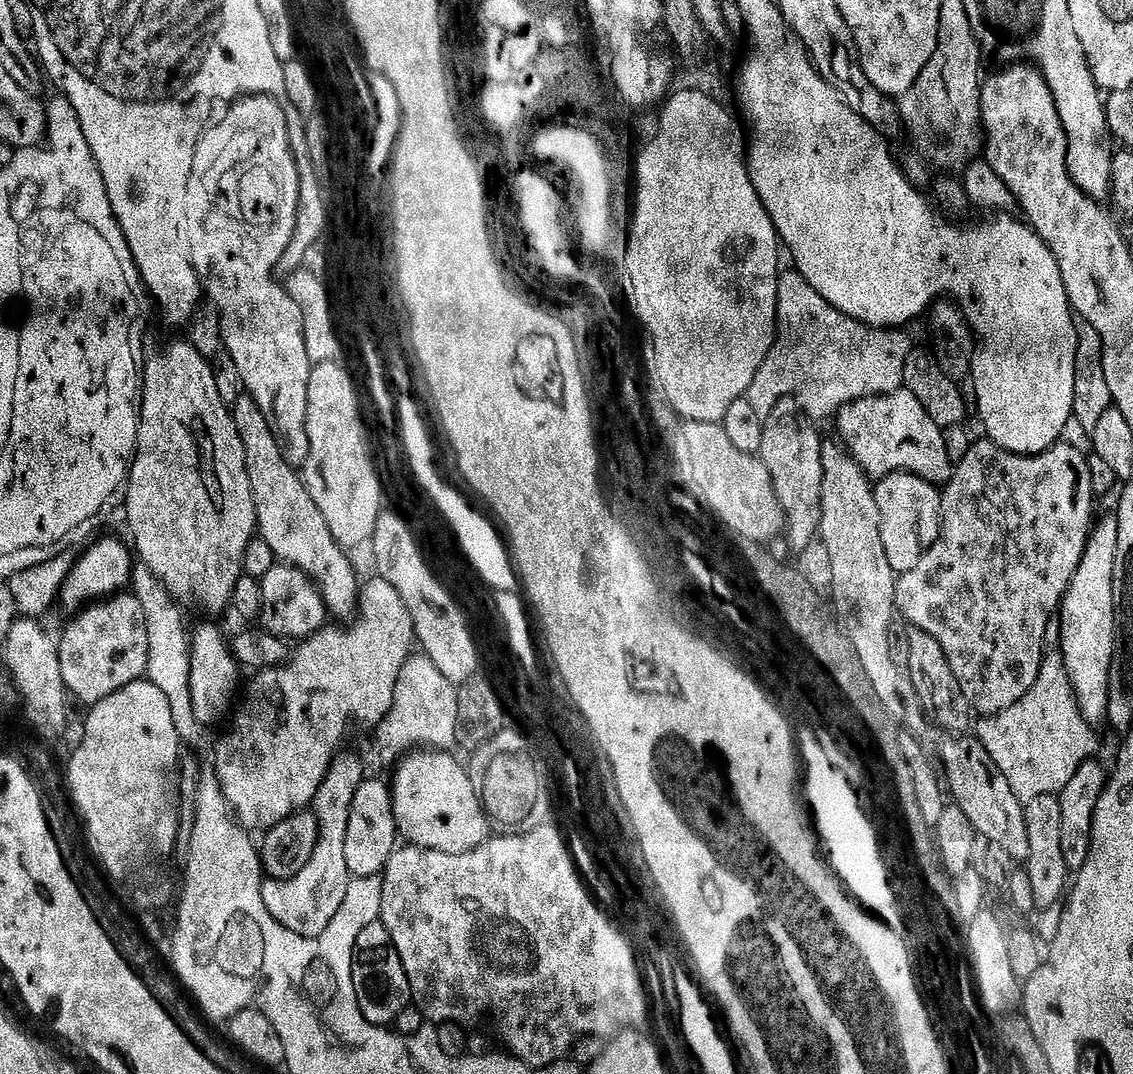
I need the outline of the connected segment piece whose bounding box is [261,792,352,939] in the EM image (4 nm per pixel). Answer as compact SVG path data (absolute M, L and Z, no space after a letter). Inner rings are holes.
M317 792L312 803L312 813L315 819L320 821L320 840L310 862L306 864L301 874L296 875L293 879L287 881L267 879L261 883L263 902L272 904L272 908L276 908L276 904L284 904L284 908L288 908L288 904L292 904L292 900L296 900L296 896L304 896L304 892L316 892L316 916L312 916L312 920L316 920L316 924L308 924L308 928L312 928L312 932L300 933L300 928L292 928L292 924L288 924L288 920L279 922L283 928L300 937L308 939L320 937L329 928L338 914L338 910L345 904L346 894L349 892L352 881L344 855L351 808L351 800L324 800L324 792Z

